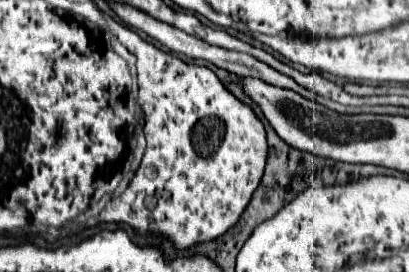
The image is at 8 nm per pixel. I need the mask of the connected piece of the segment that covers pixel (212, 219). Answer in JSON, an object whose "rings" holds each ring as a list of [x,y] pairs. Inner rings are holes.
{"rings":[[[106,17],[106,21],[116,39],[138,59],[138,103],[144,109],[144,133],[148,147],[144,161],[136,171],[138,183],[130,181],[130,193],[110,199],[97,220],[99,223],[128,223],[138,235],[166,237],[172,241],[176,251],[214,241],[238,223],[262,181],[268,159],[266,129],[254,109],[236,99],[210,69],[188,65],[182,59],[160,51],[152,43],[140,39],[132,29],[116,23],[112,17]]]}

